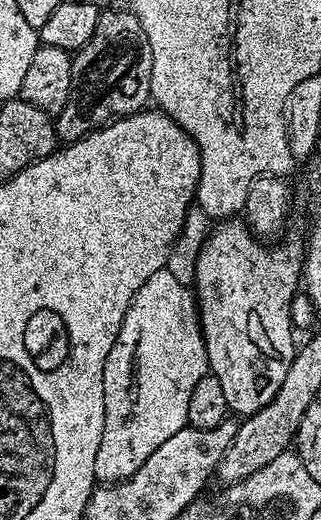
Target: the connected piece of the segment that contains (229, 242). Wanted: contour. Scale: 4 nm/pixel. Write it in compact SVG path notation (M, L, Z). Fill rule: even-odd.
M224 219L219 222L220 225L209 232L204 240L202 251L198 251L198 263L196 264L196 280L194 282L194 296L196 307L200 310L200 329L204 332L204 342L208 352L208 368L211 376L217 377L222 383L222 391L226 394L226 403L233 414L240 413L241 418L248 417L251 413L262 411L274 395L278 395L278 387L282 387L282 379L286 379L286 371L290 371L290 363L296 357L298 348L297 342L292 342L292 333L294 326L292 324L292 301L298 296L298 290L302 285L302 274L304 271L304 245L296 241L284 241L281 245L272 245L265 243L260 237L256 236L248 228L243 220Z

